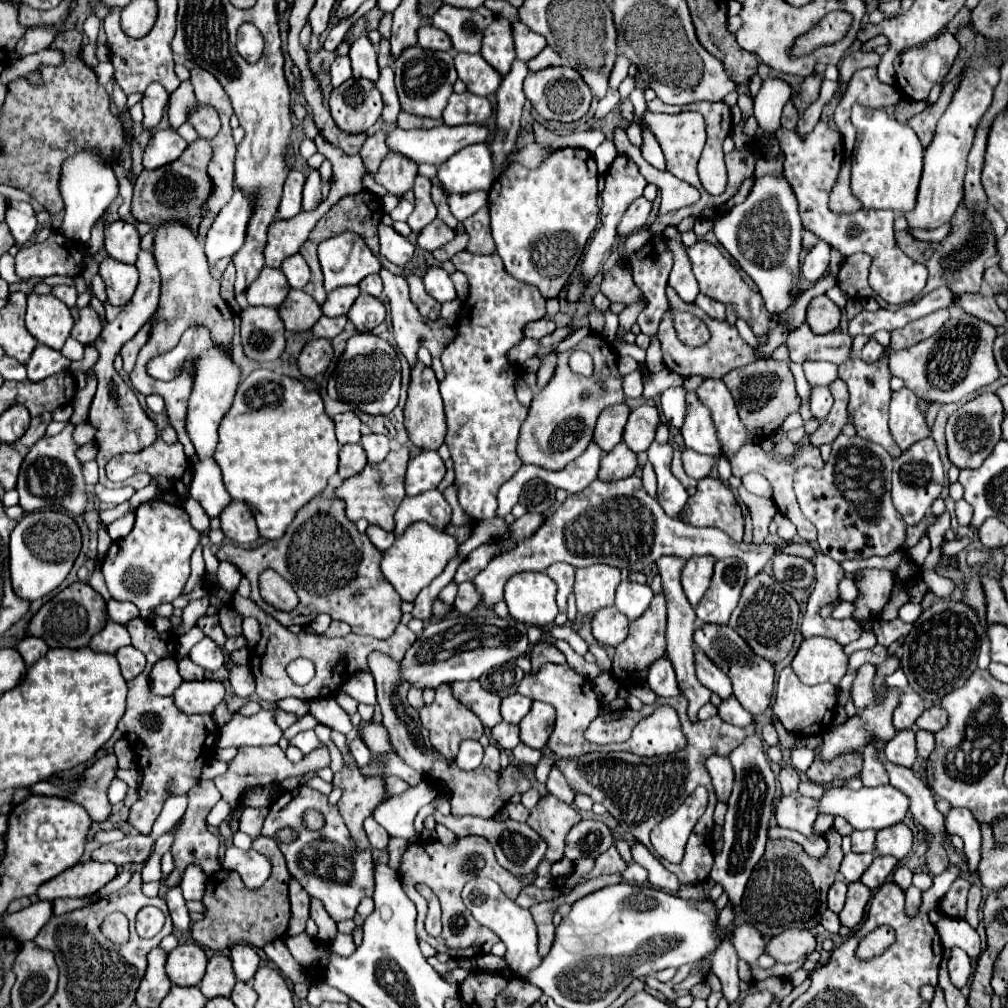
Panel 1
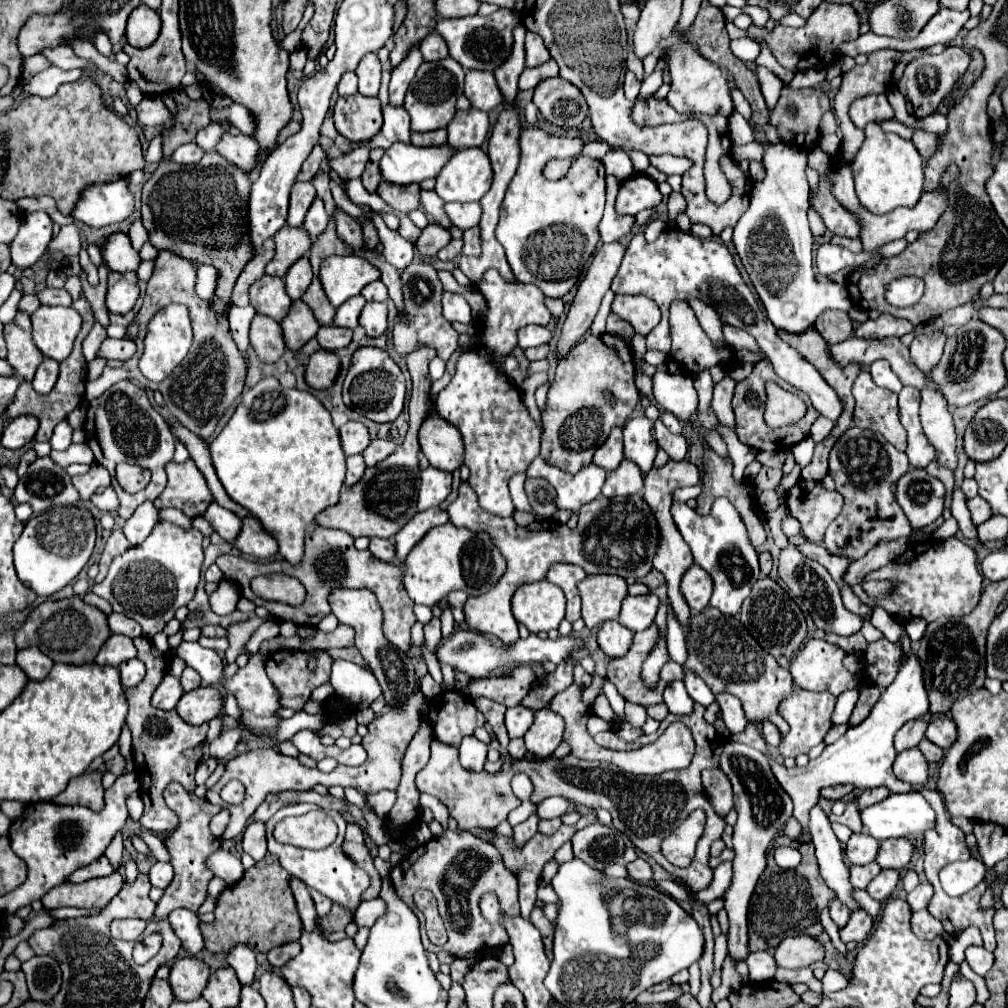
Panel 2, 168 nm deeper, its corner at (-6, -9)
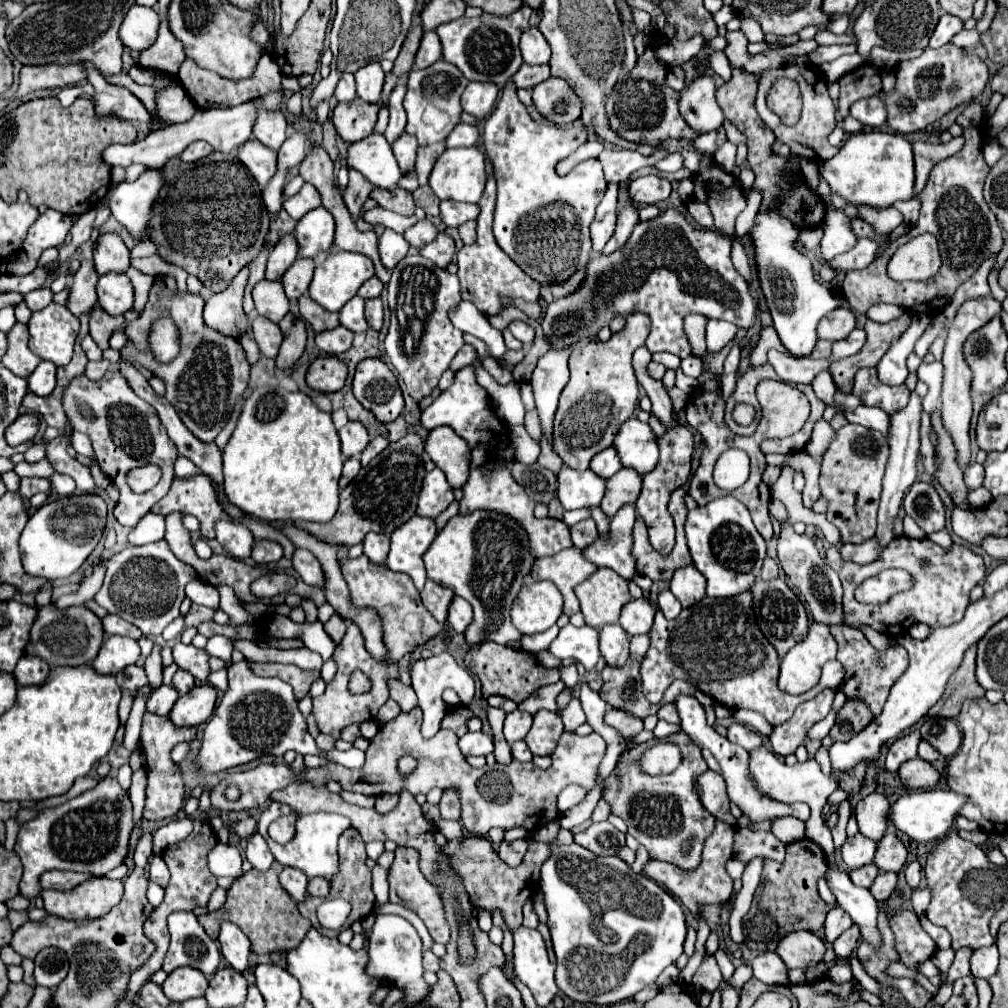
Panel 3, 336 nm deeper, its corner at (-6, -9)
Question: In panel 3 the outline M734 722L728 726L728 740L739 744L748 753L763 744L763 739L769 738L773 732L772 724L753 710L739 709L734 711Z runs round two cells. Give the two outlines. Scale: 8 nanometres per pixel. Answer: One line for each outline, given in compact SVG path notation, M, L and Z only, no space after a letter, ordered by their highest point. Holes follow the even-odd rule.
M739 709L734 711L733 720L735 723L741 723L749 726L752 731L760 734L763 739L769 738L773 732L772 724L769 724L768 720L753 710Z
M733 722L728 726L727 731L728 740L732 743L739 744L748 753L763 744L763 737L744 724Z

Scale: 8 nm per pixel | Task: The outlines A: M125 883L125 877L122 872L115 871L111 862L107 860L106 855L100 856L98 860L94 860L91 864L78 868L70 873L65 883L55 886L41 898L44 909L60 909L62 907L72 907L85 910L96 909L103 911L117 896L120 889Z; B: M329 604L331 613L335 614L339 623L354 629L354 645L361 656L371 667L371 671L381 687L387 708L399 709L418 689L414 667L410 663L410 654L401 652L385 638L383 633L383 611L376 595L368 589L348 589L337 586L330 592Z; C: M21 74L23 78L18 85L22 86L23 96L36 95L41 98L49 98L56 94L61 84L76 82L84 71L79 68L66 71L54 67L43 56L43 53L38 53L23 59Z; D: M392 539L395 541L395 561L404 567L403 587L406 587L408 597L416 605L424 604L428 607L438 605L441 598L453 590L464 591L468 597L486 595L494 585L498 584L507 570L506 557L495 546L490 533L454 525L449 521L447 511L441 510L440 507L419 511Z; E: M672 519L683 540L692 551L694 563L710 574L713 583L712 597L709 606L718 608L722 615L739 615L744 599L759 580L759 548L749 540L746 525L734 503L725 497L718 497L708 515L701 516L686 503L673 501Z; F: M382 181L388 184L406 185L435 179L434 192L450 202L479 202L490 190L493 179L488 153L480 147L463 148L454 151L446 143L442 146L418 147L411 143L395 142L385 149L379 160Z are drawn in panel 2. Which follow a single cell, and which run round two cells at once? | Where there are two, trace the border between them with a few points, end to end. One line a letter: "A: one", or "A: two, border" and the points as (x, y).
A: two, border (115, 871), (78, 883), (65, 883)
B: one
C: two, border (51, 66), (37, 73), (23, 78)
D: two, border (449, 521), (435, 525), (409, 551), (403, 561), (403, 565)
E: one
F: two, border (454, 151), (435, 176), (435, 179)

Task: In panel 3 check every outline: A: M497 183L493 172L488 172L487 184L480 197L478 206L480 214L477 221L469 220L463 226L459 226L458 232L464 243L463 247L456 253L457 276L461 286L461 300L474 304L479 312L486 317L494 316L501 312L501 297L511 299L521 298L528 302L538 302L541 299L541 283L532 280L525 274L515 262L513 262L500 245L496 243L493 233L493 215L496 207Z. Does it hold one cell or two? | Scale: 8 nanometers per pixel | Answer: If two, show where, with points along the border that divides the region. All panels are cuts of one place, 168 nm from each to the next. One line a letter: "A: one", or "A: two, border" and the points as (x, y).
A: two, border (477, 221), (475, 239), (472, 243), (465, 246)

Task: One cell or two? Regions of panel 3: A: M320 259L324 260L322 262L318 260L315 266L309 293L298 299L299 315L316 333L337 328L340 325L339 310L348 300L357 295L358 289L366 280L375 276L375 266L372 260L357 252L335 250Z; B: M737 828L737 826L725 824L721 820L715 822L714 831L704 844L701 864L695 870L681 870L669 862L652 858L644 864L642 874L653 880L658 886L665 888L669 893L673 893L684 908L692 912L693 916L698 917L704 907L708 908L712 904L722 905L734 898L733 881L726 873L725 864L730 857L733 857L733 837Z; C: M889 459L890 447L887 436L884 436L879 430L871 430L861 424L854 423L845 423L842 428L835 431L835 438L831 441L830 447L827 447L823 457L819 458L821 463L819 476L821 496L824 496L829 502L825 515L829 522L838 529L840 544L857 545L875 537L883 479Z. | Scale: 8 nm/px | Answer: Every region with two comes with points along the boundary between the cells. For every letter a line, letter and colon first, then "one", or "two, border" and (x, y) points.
A: two, border (308, 293), (315, 302), (317, 301), (330, 311), (338, 312)
B: one
C: one

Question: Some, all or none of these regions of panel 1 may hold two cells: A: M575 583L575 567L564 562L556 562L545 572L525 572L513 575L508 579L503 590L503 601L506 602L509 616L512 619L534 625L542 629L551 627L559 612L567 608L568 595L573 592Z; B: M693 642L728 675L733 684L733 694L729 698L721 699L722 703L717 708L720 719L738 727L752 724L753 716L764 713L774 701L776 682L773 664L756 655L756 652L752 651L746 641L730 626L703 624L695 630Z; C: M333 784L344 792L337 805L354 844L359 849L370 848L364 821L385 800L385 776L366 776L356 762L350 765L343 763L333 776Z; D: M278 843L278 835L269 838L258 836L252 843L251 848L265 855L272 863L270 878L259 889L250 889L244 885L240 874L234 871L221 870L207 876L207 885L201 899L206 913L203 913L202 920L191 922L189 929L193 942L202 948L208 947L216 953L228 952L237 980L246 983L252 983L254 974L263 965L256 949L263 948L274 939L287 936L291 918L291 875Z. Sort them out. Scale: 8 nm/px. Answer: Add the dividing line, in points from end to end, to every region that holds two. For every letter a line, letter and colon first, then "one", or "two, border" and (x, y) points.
A: two, border (545, 571), (556, 586), (555, 601), (559, 611)
B: two, border (733, 693), (737, 701), (752, 716)
C: one
D: two, border (255, 949), (247, 943), (240, 942), (227, 951)

